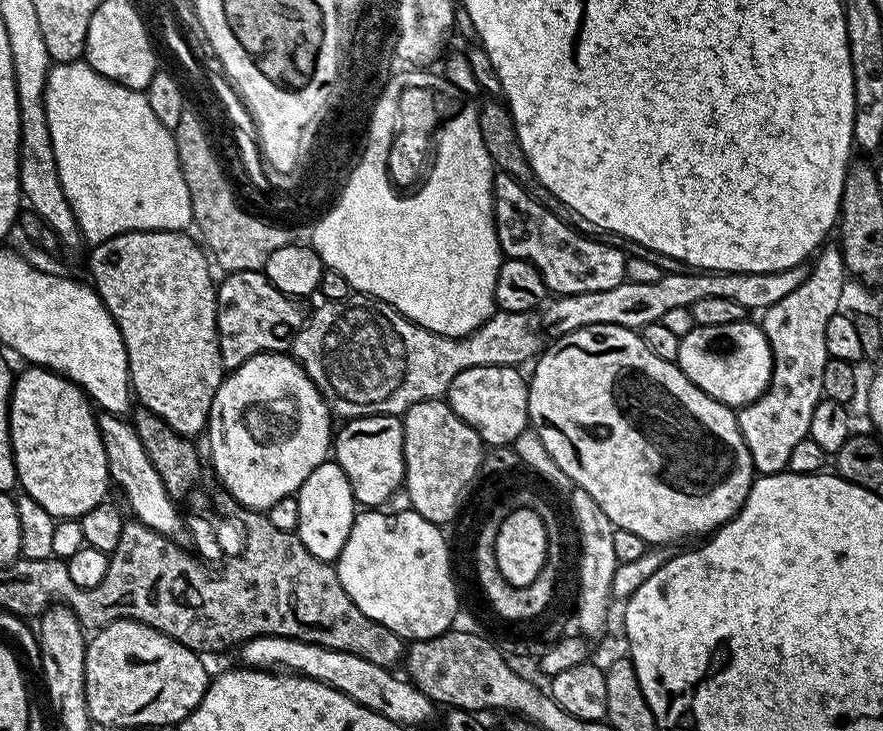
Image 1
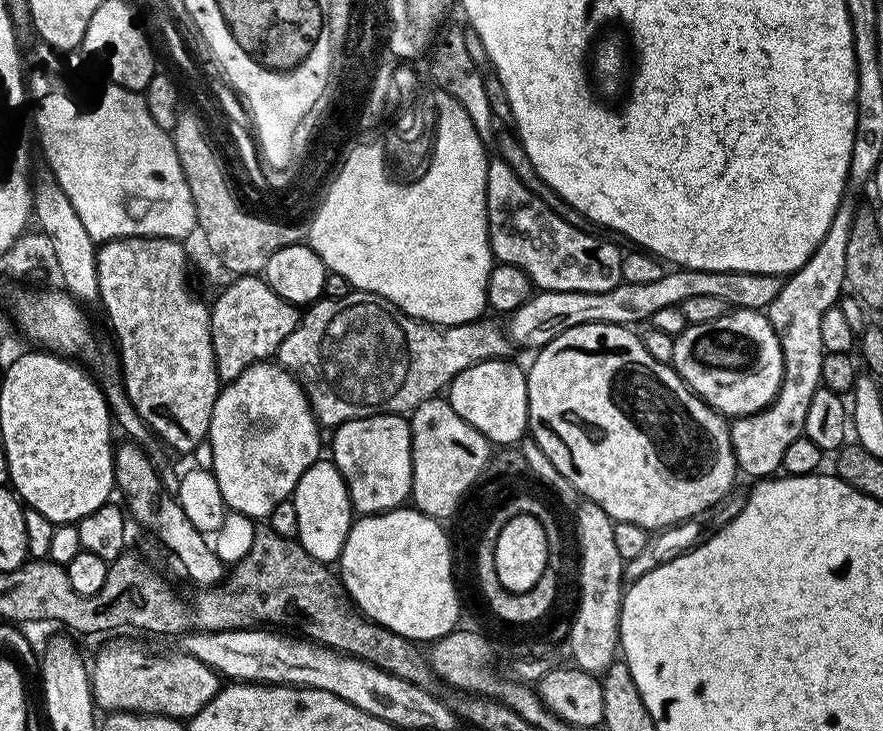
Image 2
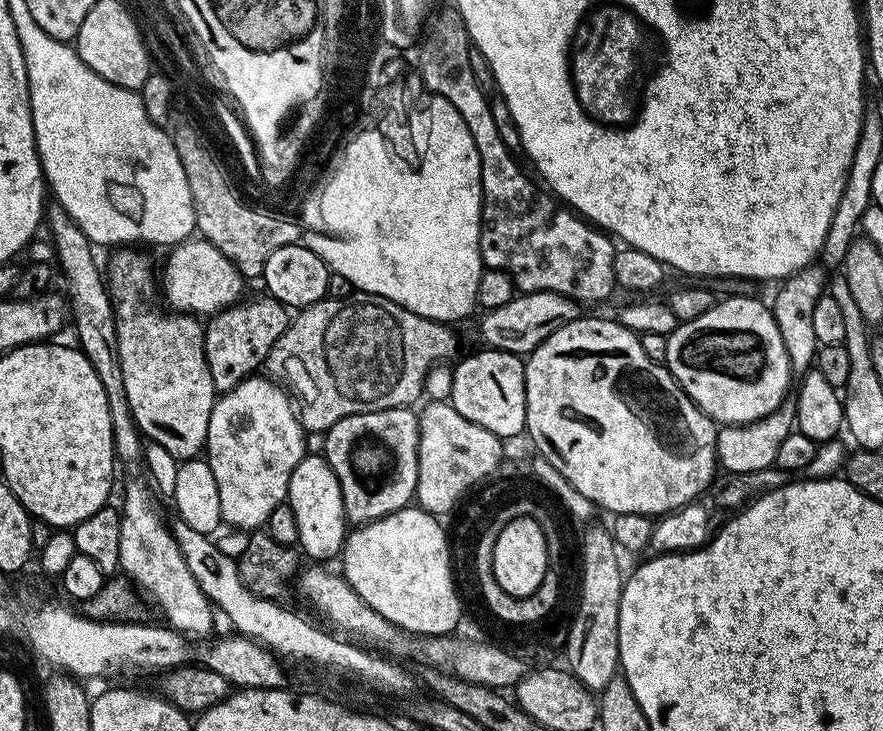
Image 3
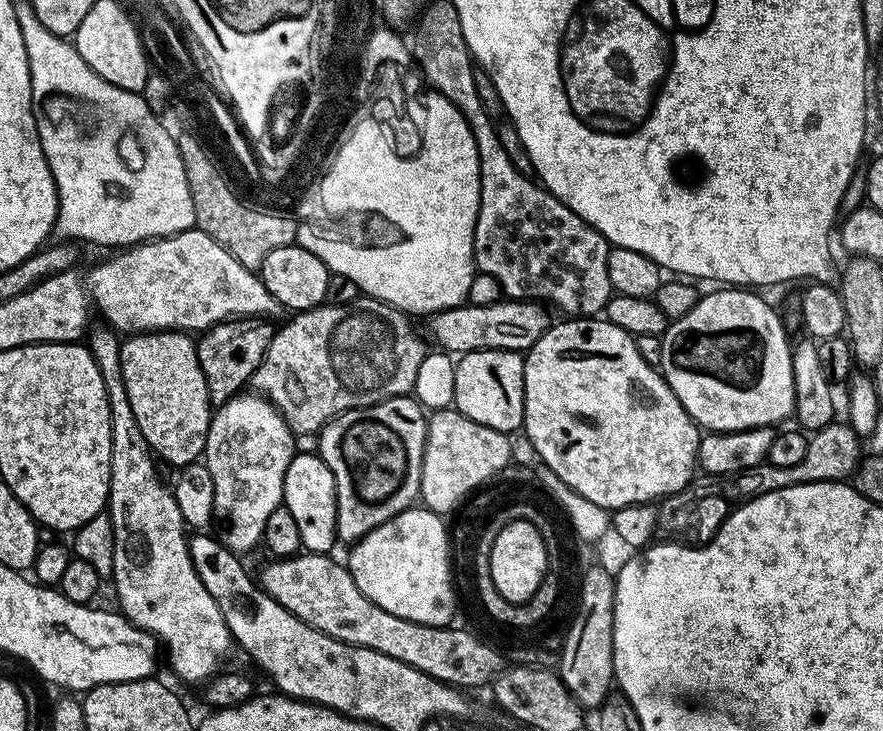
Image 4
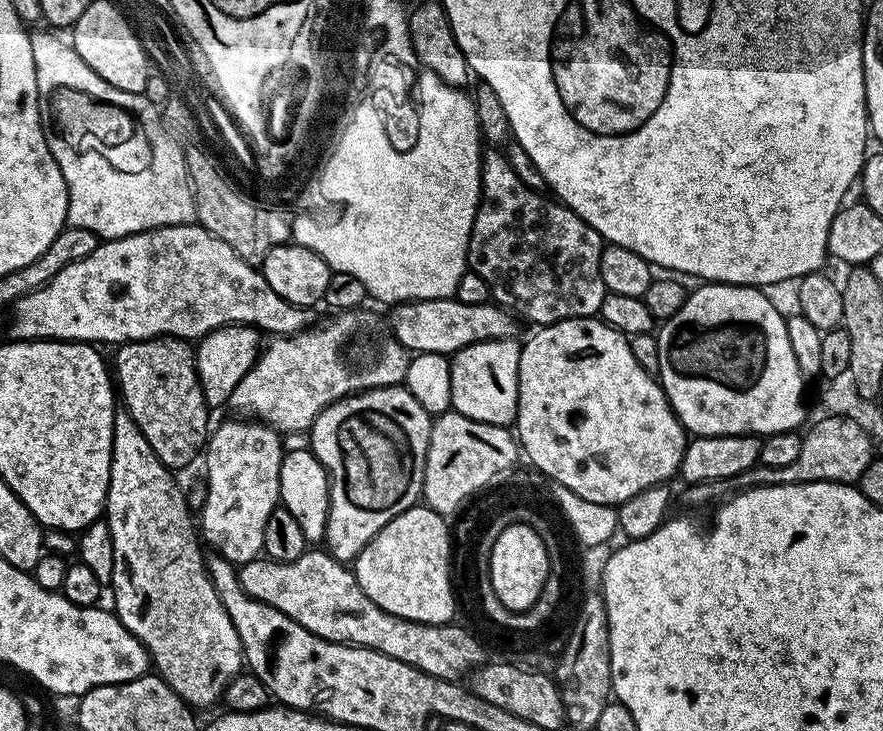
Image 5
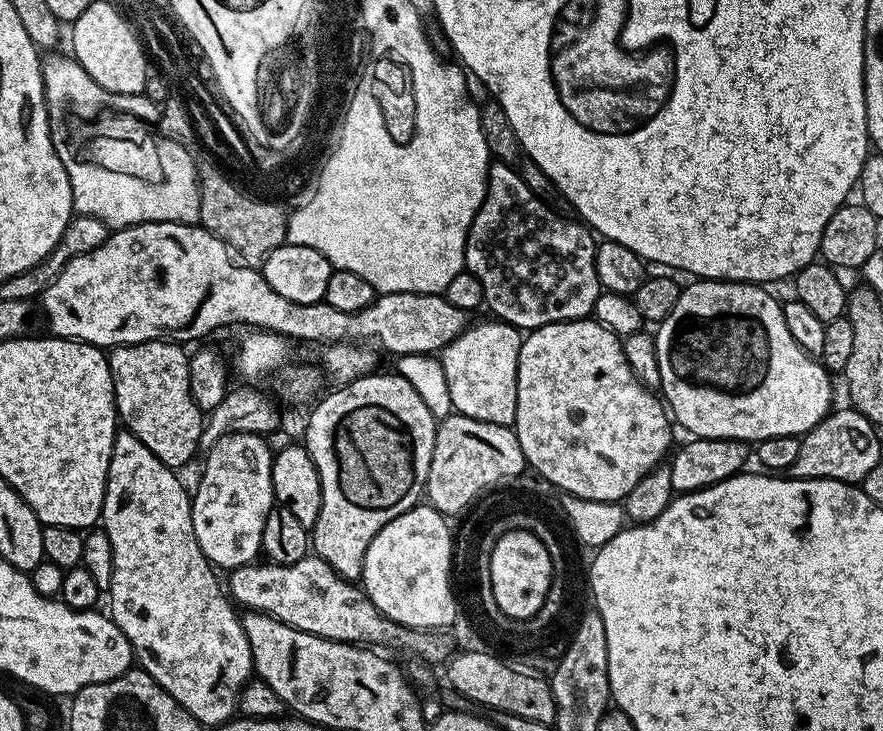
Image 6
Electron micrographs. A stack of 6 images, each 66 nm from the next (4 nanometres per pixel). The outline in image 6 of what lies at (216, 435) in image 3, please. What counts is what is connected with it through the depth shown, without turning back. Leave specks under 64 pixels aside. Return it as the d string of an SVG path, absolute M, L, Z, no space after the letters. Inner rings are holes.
M229 432L207 449L204 473L192 497L194 538L202 546L209 564L231 570L253 563L262 552L262 526L266 514L274 506L276 495L272 485L274 448L258 434Z

